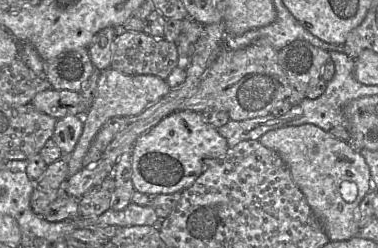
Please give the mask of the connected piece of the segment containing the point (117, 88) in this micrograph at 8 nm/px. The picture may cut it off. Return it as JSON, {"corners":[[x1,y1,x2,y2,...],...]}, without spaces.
{"corners":[[111,68,102,71,93,102,86,115,83,116,83,132,68,158,68,177,73,176,83,168,82,161,106,121,113,117,135,117,158,102,170,90,164,79,153,75,131,76]]}

